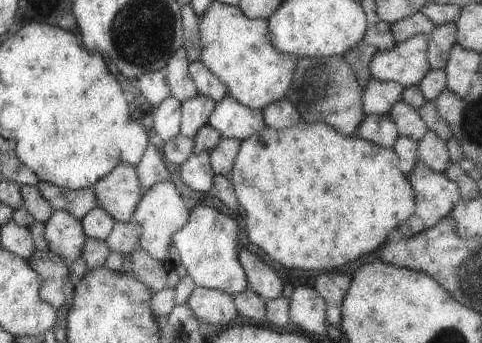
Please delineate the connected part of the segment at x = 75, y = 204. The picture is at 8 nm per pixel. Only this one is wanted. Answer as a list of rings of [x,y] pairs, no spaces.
[[[39,181],[38,189],[53,210],[67,211],[79,218],[80,221],[85,213],[88,213],[94,206],[98,206],[94,190],[89,187],[81,190],[69,190]]]

